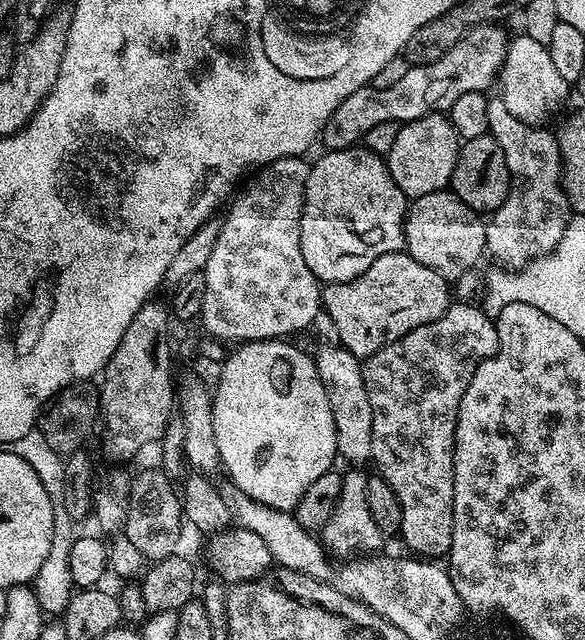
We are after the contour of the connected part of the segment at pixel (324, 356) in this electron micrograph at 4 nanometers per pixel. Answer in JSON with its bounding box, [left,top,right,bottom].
[314,344,373,464]

